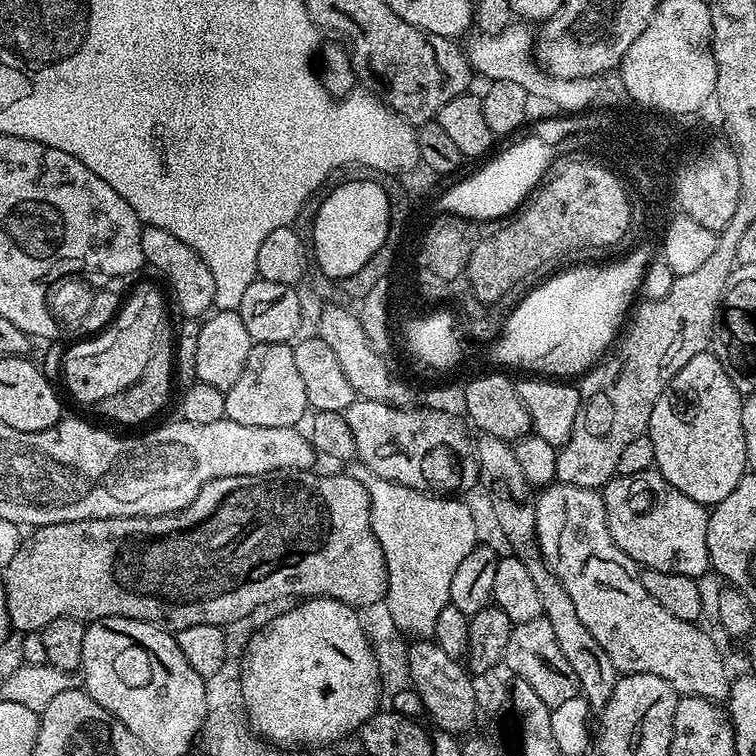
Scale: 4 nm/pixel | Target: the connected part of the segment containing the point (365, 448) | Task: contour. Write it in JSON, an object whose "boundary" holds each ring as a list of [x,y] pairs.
{"boundary":[[[357,399],[345,412],[347,425],[354,436],[357,459],[368,468],[371,475],[384,481],[394,481],[407,488],[450,494],[452,490],[477,483],[479,464],[475,460],[472,440],[465,430],[461,417],[448,415],[425,406],[397,406],[373,400]]]}

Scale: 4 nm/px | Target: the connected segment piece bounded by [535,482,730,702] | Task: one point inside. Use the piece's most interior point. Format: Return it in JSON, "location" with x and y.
{"location":[605,584]}

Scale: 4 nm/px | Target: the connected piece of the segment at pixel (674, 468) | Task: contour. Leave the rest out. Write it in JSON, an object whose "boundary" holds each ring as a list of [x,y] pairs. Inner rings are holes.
{"boundary":[[[703,352],[678,374],[674,374],[672,381],[666,386],[664,393],[654,402],[654,410],[650,414],[647,435],[650,442],[654,442],[655,471],[661,472],[664,481],[694,498],[694,502],[705,506],[714,506],[726,498],[738,486],[738,482],[746,474],[748,459],[746,458],[746,438],[742,436],[742,394],[730,382],[730,374],[718,362],[718,358],[711,352]]]}

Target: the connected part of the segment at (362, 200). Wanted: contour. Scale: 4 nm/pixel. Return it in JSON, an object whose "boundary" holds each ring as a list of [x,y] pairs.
{"boundary":[[[349,178],[326,197],[318,214],[311,217],[313,255],[317,264],[334,281],[344,282],[347,276],[364,272],[375,252],[387,241],[389,207],[382,185],[367,178]]]}

